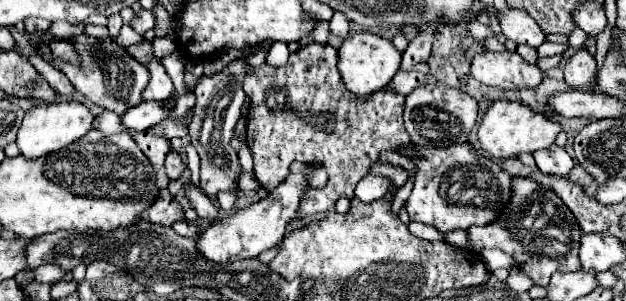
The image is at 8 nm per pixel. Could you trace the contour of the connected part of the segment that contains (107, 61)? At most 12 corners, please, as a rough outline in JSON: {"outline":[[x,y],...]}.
{"outline":[[53,34],[39,56],[93,104],[123,114],[141,102],[147,66],[115,38],[67,38],[81,64],[55,60]]}

